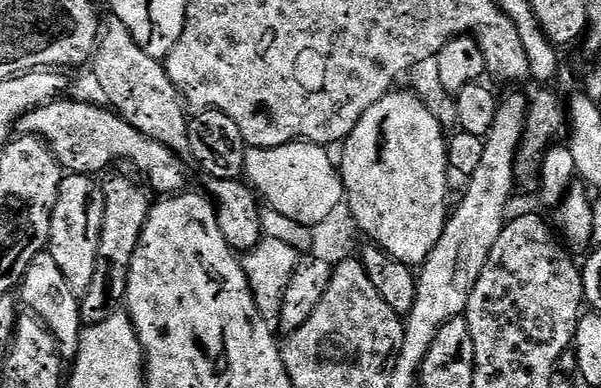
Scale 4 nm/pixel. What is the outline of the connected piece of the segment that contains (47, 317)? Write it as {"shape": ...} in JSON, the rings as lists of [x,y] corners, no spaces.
{"shape":[[[49,251],[41,252],[36,258],[32,258],[30,269],[24,274],[20,285],[22,292],[21,303],[27,304],[29,311],[44,322],[44,326],[56,338],[58,353],[63,361],[73,362],[78,358],[78,347],[82,342],[84,325],[82,323],[82,301],[64,278],[63,271],[56,264]]]}

